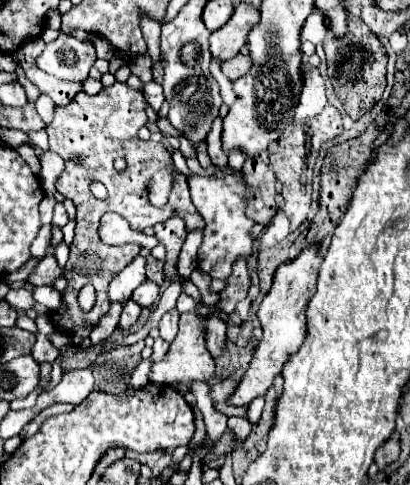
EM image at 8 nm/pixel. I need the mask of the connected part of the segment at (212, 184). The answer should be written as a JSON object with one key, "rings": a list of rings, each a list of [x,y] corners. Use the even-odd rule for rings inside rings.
{"rings":[[[226,173],[224,177],[192,175],[188,179],[188,187],[192,203],[204,219],[204,241],[198,249],[198,267],[214,279],[224,279],[230,275],[232,263],[238,257],[250,257],[252,253],[252,239],[248,237],[248,231],[254,225],[254,221],[250,221],[244,213],[244,179],[240,173]]]}

